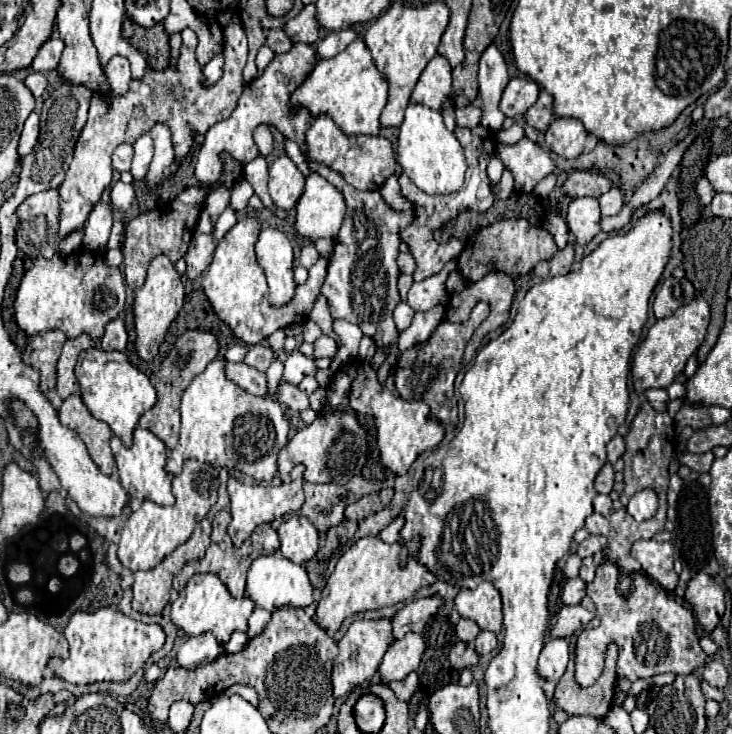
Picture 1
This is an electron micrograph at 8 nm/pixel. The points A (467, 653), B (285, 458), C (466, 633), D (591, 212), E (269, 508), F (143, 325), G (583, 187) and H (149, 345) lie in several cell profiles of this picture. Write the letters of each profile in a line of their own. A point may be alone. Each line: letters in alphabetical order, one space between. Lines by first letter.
A
B
C
D
E
F H
G

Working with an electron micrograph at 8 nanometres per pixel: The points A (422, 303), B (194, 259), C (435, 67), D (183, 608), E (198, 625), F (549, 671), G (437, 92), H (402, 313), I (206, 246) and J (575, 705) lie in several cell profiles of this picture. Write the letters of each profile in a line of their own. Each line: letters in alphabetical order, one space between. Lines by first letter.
A
B I
C G
D E
F
H
J

